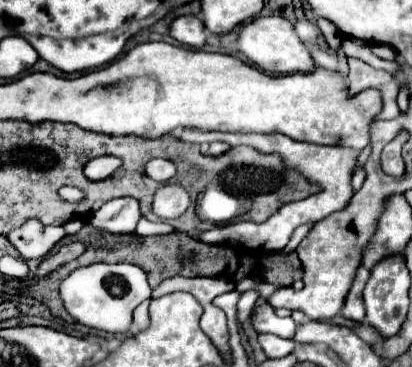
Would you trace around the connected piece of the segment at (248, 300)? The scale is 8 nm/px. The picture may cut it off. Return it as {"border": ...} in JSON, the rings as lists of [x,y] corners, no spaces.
{"border":[[[246,291],[246,293],[240,297],[240,301],[238,301],[238,321],[240,321],[240,323],[244,323],[246,319],[250,319],[252,305],[254,305],[254,301],[256,301],[258,297],[260,297],[258,291]]]}

